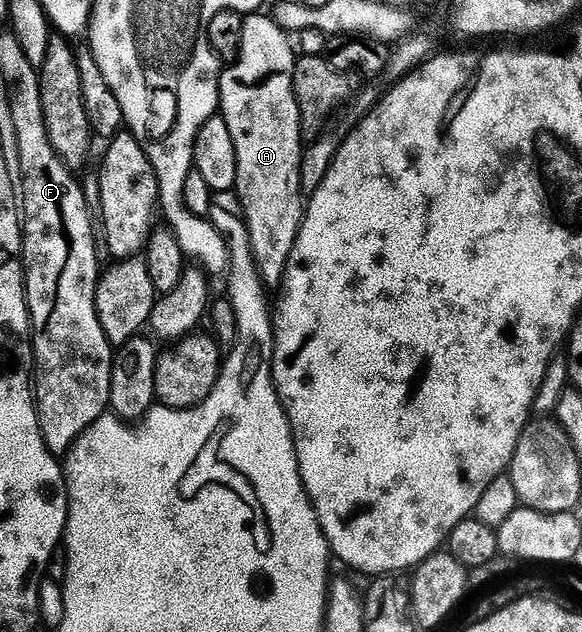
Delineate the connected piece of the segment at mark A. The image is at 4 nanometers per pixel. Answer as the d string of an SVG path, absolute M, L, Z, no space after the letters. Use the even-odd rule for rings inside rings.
M255 22L245 30L245 56L251 62L232 61L222 71L219 82L219 105L221 116L233 136L233 148L237 152L237 176L234 192L239 198L241 217L248 228L252 256L263 282L268 287L278 287L283 281L287 260L293 250L293 244L299 235L299 226L305 213L305 195L301 164L305 153L303 130L299 127L299 109L295 99L295 60L297 50L291 47L292 40L287 31L272 25L271 34ZM271 42L271 62L259 62L267 54L267 45Z

